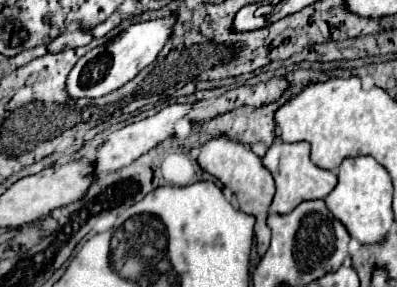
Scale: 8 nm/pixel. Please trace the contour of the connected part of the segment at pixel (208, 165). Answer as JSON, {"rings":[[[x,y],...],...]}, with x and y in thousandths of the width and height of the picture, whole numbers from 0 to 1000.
{"rings":[[[531,484],[506,512],[506,533],[496,547],[496,568],[506,575],[511,596],[542,610],[572,659],[587,666],[587,679],[602,700],[602,721],[612,742],[637,749],[647,763],[640,787],[642,847],[647,847],[647,882],[668,889],[678,840],[683,840],[683,805],[668,770],[678,749],[678,714],[688,700],[693,679],[693,645],[688,645],[688,617],[683,603],[662,582],[657,554],[612,498],[597,498],[587,484]]]}

